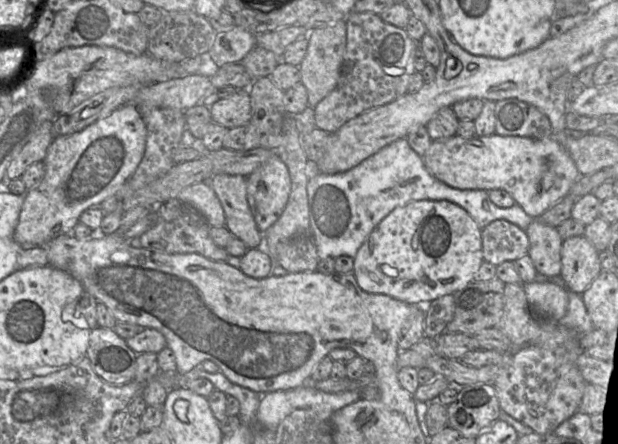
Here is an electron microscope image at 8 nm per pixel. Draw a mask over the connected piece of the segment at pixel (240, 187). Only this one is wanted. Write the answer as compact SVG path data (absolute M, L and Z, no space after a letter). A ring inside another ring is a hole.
M216 174L206 181L224 210L225 227L242 240L248 249L257 248L263 233L259 231L247 200L247 177Z

